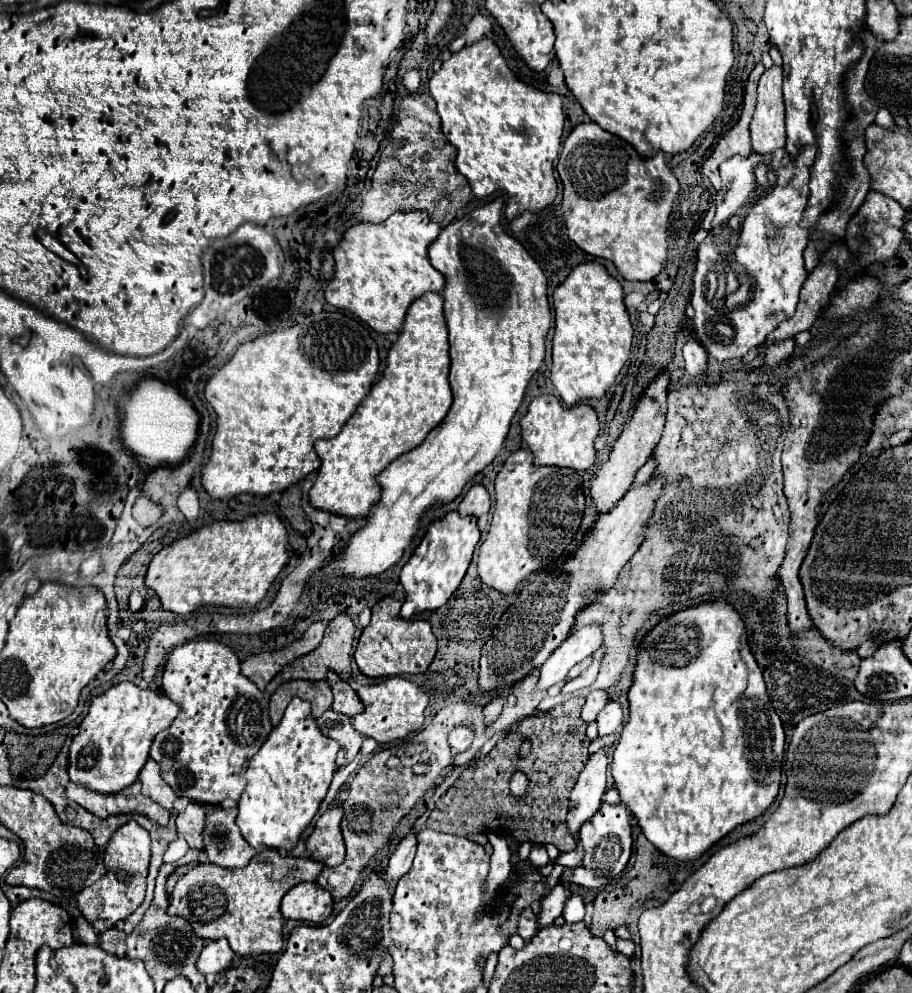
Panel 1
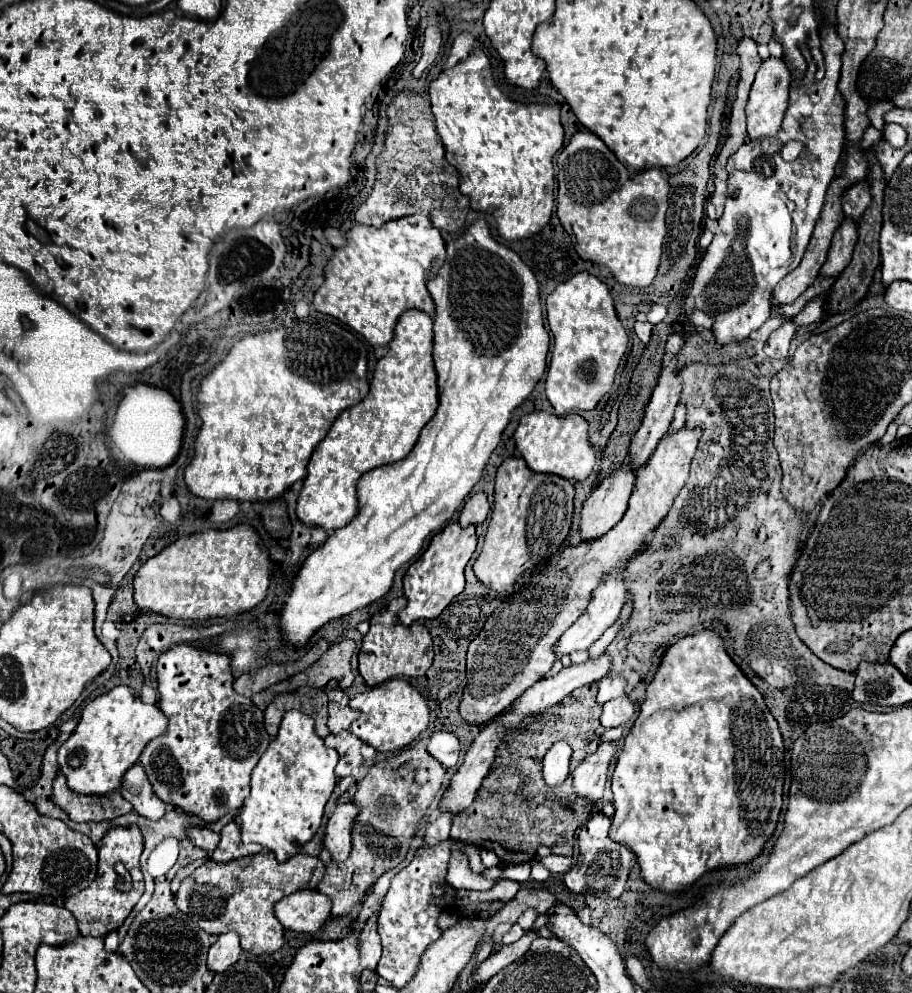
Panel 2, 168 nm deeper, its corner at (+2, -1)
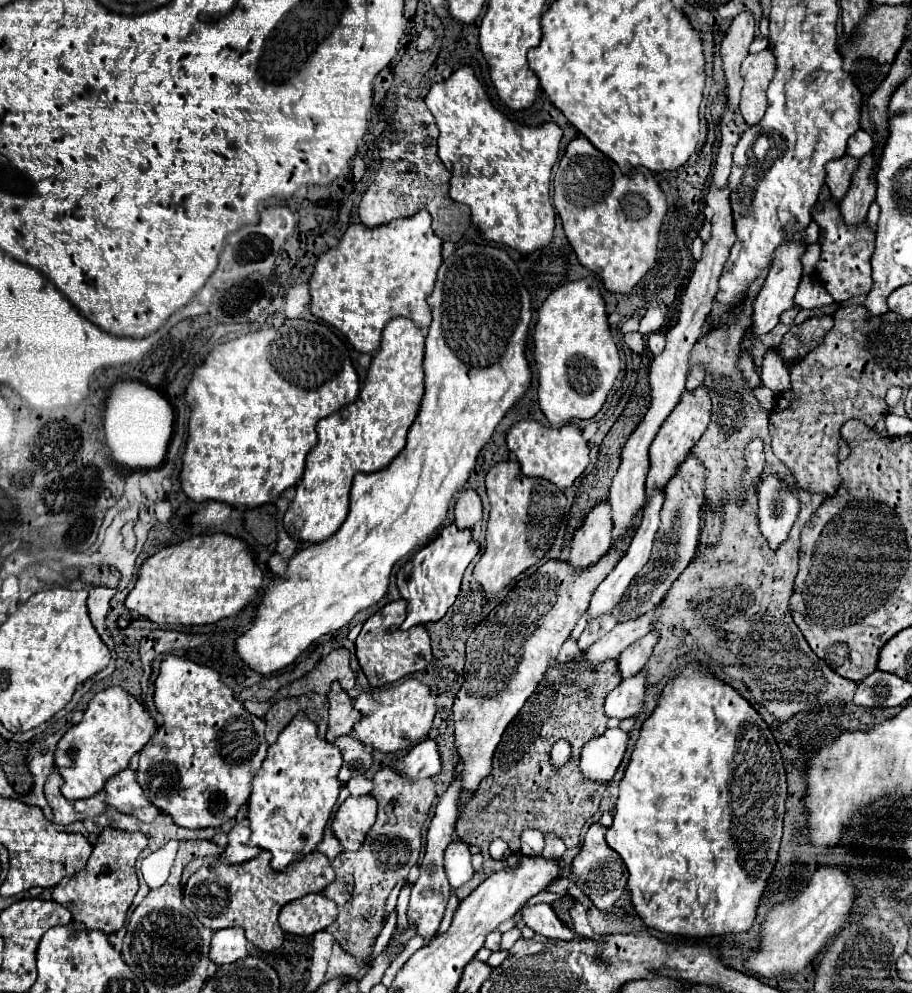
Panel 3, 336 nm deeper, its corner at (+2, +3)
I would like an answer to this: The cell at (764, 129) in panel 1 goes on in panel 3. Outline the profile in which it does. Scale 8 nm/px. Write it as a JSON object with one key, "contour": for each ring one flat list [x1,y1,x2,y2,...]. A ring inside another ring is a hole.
{"contour":[[769,49,749,55,741,67,743,75,743,95,741,95,741,115,747,125,755,125,763,119,767,109,767,87,775,75,775,57]]}

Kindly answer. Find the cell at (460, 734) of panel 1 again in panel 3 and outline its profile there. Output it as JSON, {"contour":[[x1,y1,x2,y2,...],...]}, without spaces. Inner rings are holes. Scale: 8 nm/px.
{"contour":[[435,739,417,743,405,757,393,761,393,767,411,779,433,777,441,771,441,753]]}

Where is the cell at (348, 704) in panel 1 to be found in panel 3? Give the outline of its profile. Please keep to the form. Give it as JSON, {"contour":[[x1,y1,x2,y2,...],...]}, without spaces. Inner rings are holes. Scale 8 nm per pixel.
{"contour":[[331,691,329,693,329,727,327,727,327,741,335,741,339,735,351,733,353,725,361,719,359,711,355,711,351,699,345,691]]}

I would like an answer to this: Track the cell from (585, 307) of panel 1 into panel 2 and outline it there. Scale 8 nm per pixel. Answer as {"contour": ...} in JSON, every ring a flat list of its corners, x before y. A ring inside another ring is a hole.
{"contour":[[589,273,575,275,545,299,545,309,547,325,553,333,553,353,545,379,545,395,557,417,591,411,611,389,615,371,627,349,627,333,617,319,607,285]]}

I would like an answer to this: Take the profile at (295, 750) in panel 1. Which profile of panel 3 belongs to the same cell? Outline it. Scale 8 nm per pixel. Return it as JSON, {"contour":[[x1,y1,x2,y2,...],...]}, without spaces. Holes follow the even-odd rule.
{"contour":[[299,711,295,719,279,733,279,739,269,747,267,757,261,765,261,769,255,773,253,783,251,783,251,797,247,803,247,819,251,827,251,843,271,851,271,867,275,871,285,869,289,863,297,861,299,857,315,851,317,843,323,837,325,825,331,817,333,805,337,801,341,781,337,779,337,773,341,769,341,751,333,745,327,743,325,739,319,739,317,735,317,725]]}

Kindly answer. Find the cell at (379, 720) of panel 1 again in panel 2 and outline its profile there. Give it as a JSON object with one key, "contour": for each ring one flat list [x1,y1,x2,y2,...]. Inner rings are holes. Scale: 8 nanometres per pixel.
{"contour":[[391,679,365,693,359,693,349,701,349,705,363,713,359,719,353,721,351,733,381,753,393,753,411,745,429,725,427,701,405,679]]}

